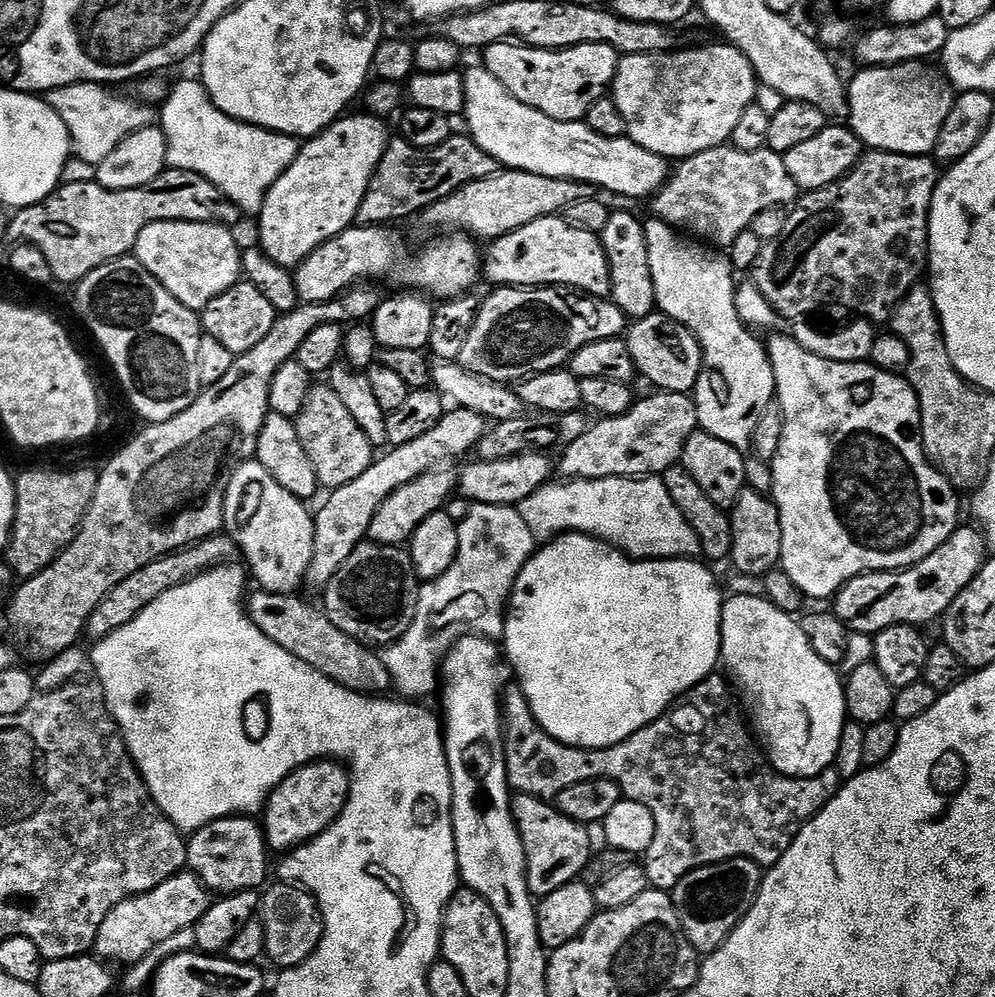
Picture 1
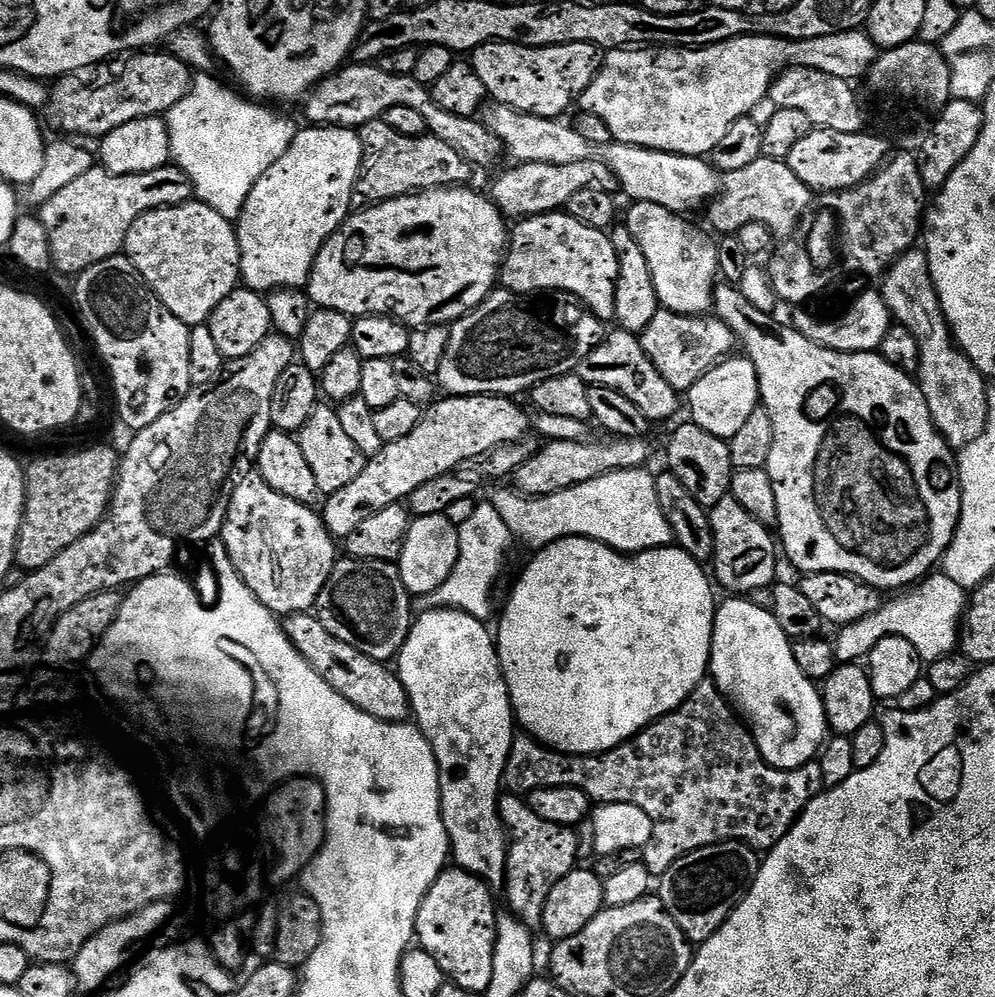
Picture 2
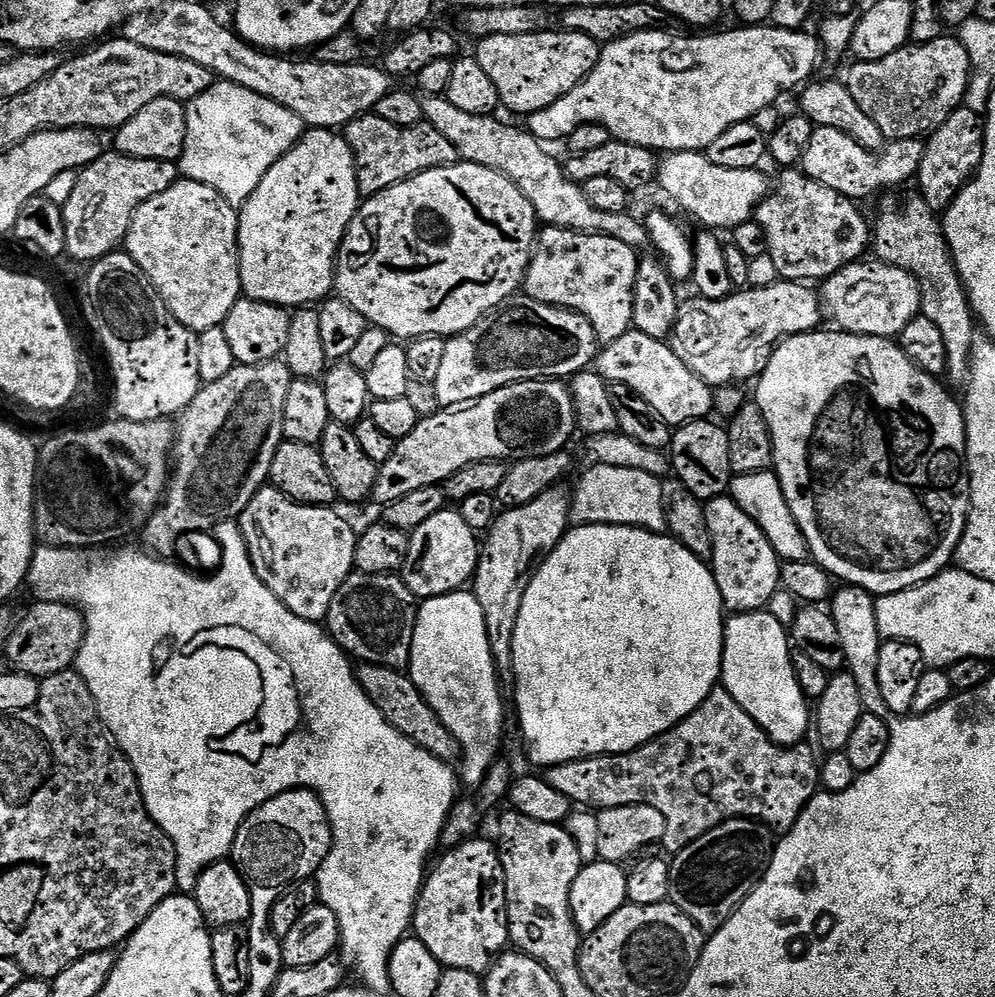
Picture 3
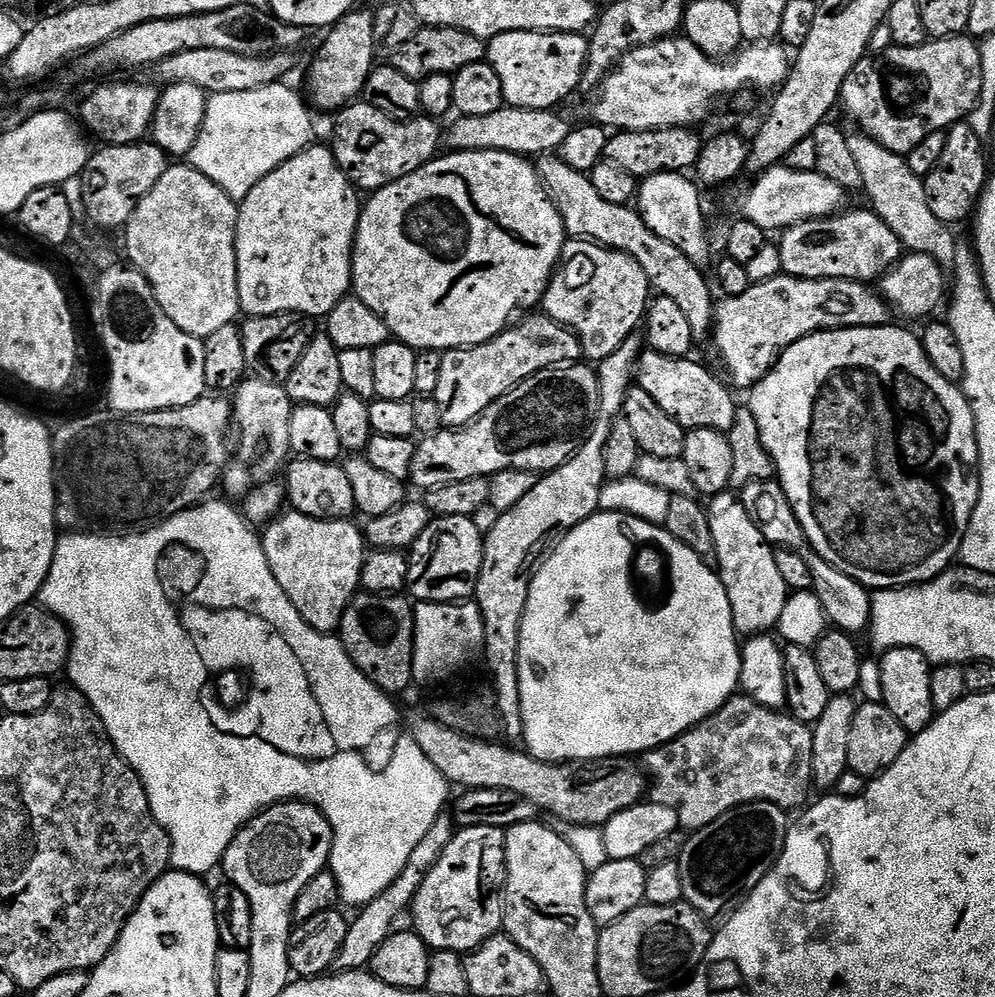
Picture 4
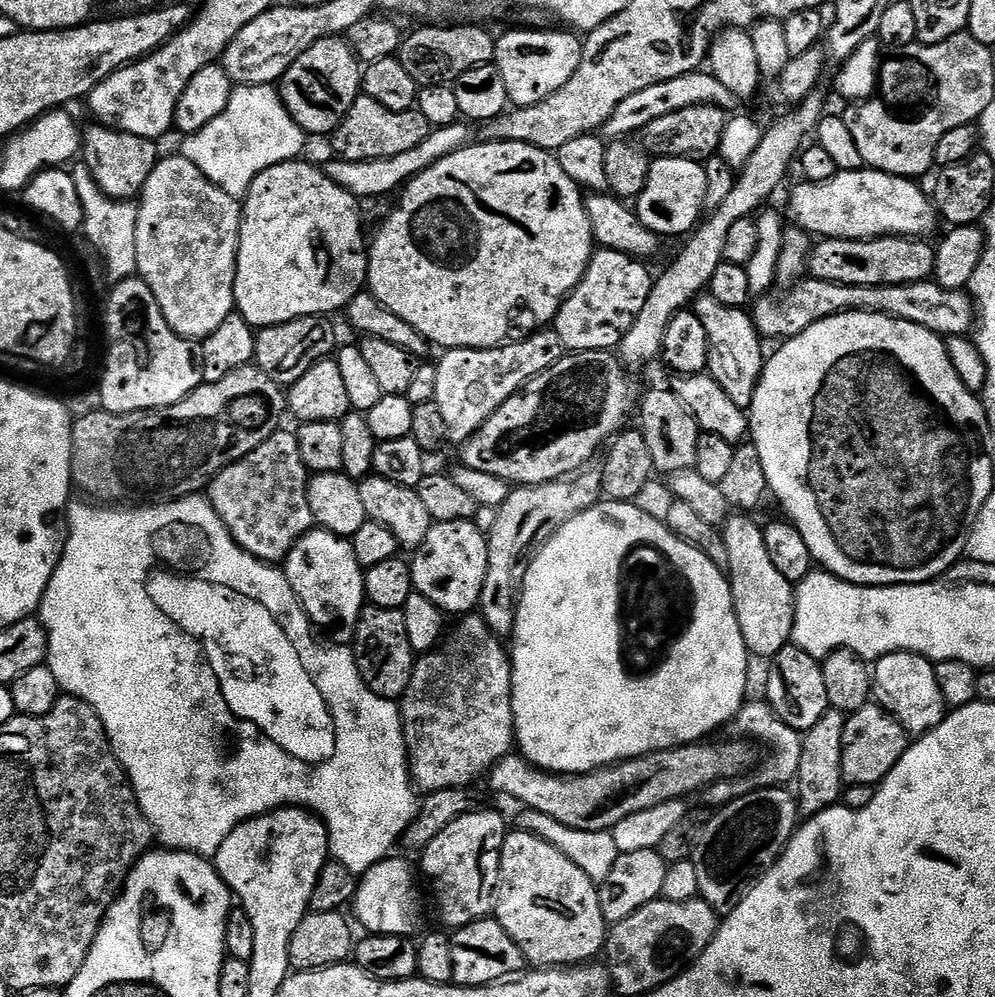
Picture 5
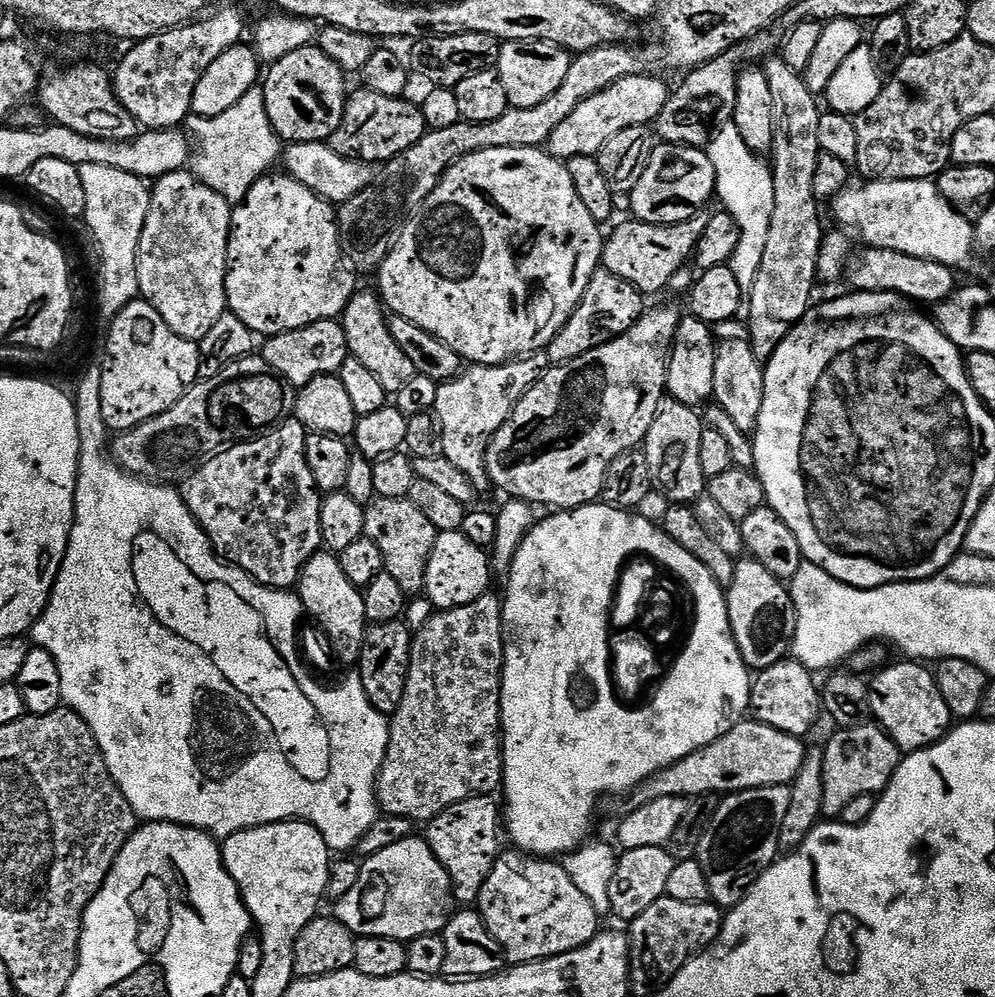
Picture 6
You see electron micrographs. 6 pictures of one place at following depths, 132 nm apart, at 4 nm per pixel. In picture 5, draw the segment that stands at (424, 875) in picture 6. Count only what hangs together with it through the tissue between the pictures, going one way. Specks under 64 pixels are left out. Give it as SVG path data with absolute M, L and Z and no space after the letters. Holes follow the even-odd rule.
M379 860L358 880L354 897L355 923L374 936L415 937L420 928L420 892L416 889L416 876L404 860Z

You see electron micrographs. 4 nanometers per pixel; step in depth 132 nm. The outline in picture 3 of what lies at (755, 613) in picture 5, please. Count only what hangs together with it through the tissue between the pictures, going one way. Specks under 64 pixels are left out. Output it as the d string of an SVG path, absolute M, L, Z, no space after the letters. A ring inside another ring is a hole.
M725 494L704 504L706 522L714 542L710 567L720 597L729 613L759 612L767 609L774 593L781 587L781 557L762 534L762 530L738 506L731 495Z

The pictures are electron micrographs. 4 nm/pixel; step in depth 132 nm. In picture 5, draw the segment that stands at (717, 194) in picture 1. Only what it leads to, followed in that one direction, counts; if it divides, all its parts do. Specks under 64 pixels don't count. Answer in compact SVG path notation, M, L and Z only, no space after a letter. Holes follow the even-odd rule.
M880 236L877 240L821 239L811 245L806 272L811 279L846 286L916 284L933 275L935 261L935 247L920 238Z

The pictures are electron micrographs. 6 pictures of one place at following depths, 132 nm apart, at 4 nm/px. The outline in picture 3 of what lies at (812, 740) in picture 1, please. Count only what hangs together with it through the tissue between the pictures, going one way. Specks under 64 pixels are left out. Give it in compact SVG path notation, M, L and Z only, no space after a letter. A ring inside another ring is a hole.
M767 610L733 615L724 625L722 687L775 744L785 746L801 743L810 732L810 701L798 686L792 653L789 629Z

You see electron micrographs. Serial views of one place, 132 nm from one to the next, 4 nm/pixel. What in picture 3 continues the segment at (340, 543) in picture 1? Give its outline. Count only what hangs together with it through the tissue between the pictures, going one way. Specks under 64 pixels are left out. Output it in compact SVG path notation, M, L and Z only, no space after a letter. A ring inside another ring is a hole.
M523 380L510 386L502 386L502 390L494 390L494 394L486 394L474 404L461 406L455 410L441 410L435 412L433 416L426 416L420 419L414 426L414 430L410 430L410 434L406 434L406 438L402 438L396 442L394 454L390 454L388 461L379 465L380 473L376 479L376 485L372 491L371 499L373 501L377 500L380 506L387 506L390 502L398 502L398 498L402 498L406 494L414 494L414 490L422 490L422 486L443 485L445 480L449 480L451 476L458 474L458 470L462 470L471 464L486 462L487 460L515 462L525 460L526 458L542 458L546 454L562 452L569 447L567 444L571 442L572 435L577 435L577 432L576 411L574 410L574 402L572 401L572 390L567 383L559 380Z

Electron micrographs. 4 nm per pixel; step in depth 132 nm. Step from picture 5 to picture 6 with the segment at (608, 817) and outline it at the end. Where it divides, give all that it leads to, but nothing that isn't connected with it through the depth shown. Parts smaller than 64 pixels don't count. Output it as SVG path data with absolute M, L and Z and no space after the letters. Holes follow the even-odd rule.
M745 718L733 726L729 732L722 734L710 746L666 766L661 772L656 772L646 778L637 788L632 789L623 797L625 809L628 812L646 806L646 802L655 802L658 798L672 798L686 796L711 796L713 794L735 794L745 792L751 788L762 786L792 785L798 778L798 770L802 770L805 758L810 755L809 749L804 749L805 741L794 734L786 734L782 730L774 730L774 726L766 726L766 722L755 718Z

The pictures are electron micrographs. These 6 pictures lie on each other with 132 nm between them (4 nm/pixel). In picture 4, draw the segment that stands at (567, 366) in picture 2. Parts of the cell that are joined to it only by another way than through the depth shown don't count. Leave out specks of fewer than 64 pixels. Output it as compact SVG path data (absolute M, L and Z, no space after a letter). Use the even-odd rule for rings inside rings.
M528 314L524 321L513 323L492 340L473 348L454 348L442 355L442 371L434 399L442 410L449 429L467 428L490 405L511 388L547 368L575 364L581 359L580 339L570 328L564 328L543 314Z

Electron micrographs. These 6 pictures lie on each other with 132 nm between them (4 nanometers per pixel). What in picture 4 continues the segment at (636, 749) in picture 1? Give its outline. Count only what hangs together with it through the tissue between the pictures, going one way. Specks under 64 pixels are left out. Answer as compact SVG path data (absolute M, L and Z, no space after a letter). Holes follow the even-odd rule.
M731 696L710 718L686 730L661 748L643 753L642 767L650 781L651 803L670 806L678 814L680 828L691 834L710 826L732 808L754 802L770 802L785 810L803 809L809 803L812 782L812 730L784 710L766 708L749 696Z

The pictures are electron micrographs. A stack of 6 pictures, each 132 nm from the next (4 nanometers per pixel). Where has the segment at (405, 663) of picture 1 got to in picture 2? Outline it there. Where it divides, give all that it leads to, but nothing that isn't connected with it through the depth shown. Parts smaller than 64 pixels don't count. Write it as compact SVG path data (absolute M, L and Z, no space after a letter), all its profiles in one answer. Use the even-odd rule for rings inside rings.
M491 502L480 504L468 517L460 530L460 558L450 578L438 590L428 597L427 603L432 608L457 608L460 612L468 612L479 620L491 621L492 603L496 600L496 587L500 584L500 575L508 564L508 555L512 552L514 537L510 526L502 520L502 514Z

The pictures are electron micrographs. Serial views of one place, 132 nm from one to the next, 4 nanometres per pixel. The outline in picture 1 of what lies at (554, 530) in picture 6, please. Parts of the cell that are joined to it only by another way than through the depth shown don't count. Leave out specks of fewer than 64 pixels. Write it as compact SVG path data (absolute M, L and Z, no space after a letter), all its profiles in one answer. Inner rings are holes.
M565 534L557 536L537 547L536 551L522 566L512 594L508 597L508 607L504 617L502 652L512 663L515 683L524 691L526 702L534 718L556 740L574 748L609 748L652 724L664 715L684 693L700 684L707 676L717 671L720 659L720 610L722 595L716 585L716 576L707 563L696 558L683 560L637 560L629 558L620 549L597 540L594 536Z

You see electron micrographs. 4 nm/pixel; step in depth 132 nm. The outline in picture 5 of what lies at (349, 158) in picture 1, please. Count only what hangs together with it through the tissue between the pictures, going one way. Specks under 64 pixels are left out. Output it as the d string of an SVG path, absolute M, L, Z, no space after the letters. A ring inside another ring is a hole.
M303 159L287 160L278 166L270 166L270 170L262 170L258 178L250 186L247 196L242 200L240 218L240 244L236 247L236 277L234 278L235 311L240 313L253 329L269 328L275 324L285 324L303 316L327 317L328 312L347 309L350 301L365 287L368 278L368 257L366 255L366 236L360 229L360 212L356 209L357 197L352 196L342 186L338 186L329 178L323 167L315 168L312 164L303 164Z

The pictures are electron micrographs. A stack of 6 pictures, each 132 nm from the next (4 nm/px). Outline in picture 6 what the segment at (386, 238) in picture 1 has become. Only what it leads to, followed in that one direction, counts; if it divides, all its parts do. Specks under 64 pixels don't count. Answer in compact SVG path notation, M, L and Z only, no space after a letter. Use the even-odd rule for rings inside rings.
M543 147L539 148L487 148L469 156L463 156L445 171L434 190L421 200L418 207L409 215L405 225L400 229L388 257L378 269L380 288L378 295L387 311L393 316L401 316L414 326L422 326L434 338L446 342L450 350L460 355L461 361L474 364L504 364L508 360L547 349L548 343L566 326L566 322L574 314L580 304L582 294L586 294L586 286L590 286L590 278L601 267L604 255L605 237L600 236L601 225L590 218L590 210L586 210L582 198L578 198L578 190L574 190L574 182L570 179L567 163L551 156Z

